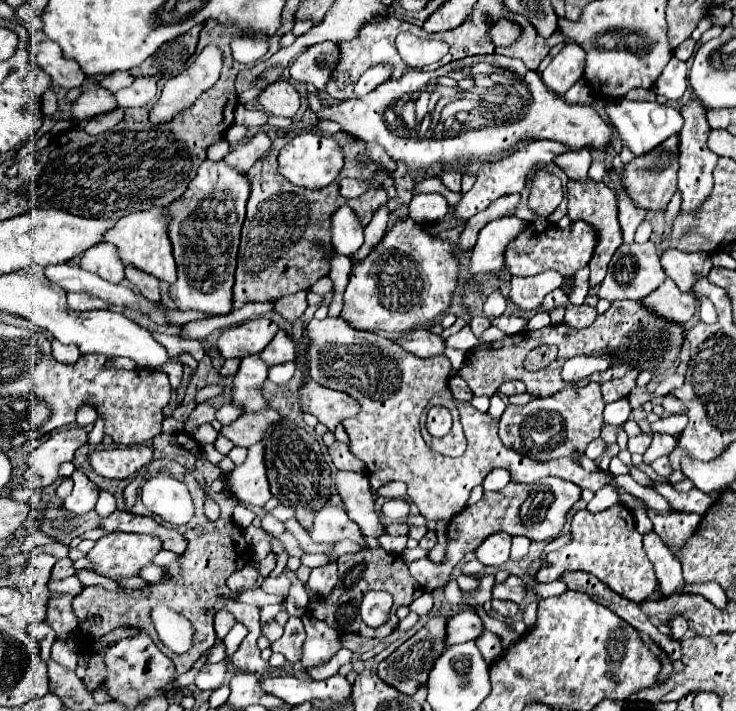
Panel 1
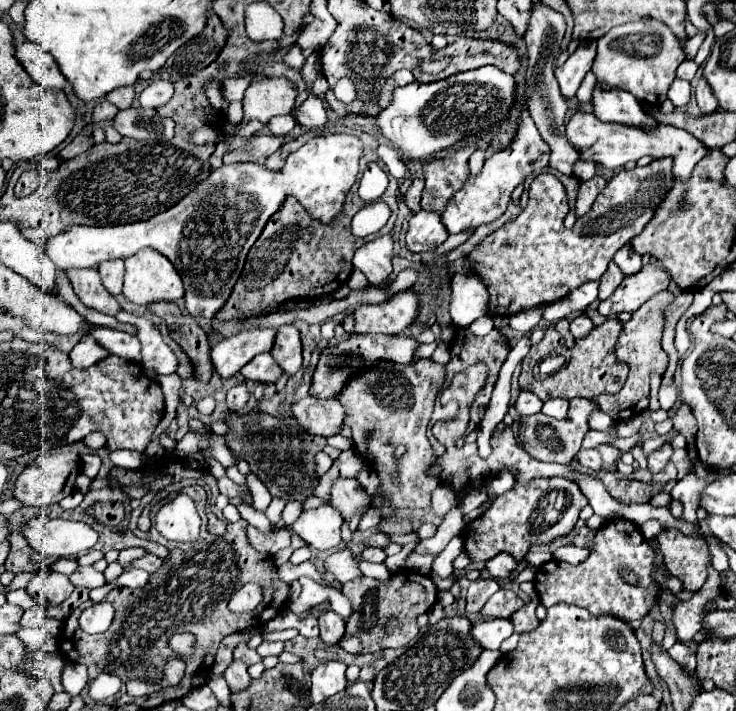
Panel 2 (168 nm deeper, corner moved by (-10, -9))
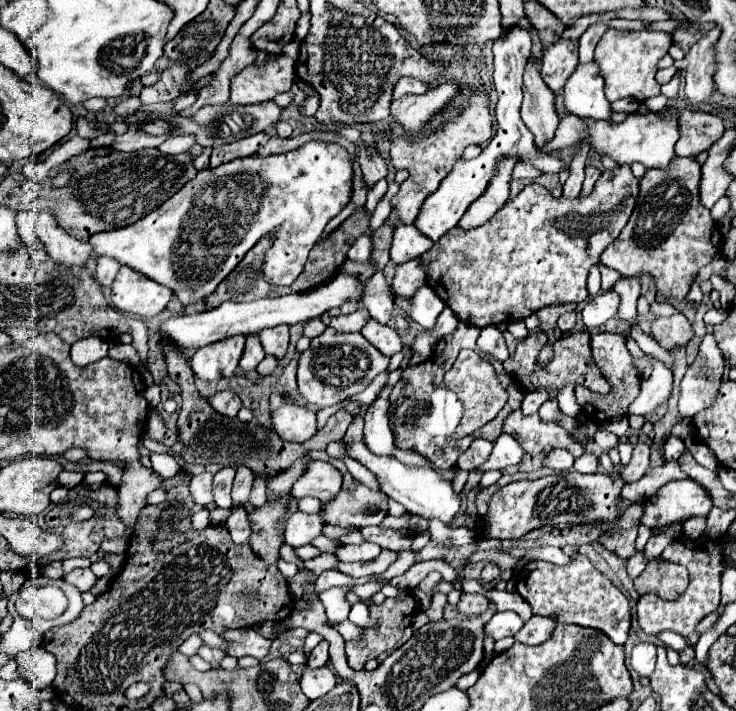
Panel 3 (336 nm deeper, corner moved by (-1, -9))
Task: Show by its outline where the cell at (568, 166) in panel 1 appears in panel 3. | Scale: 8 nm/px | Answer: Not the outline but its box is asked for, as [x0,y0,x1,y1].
[521,58,559,148]

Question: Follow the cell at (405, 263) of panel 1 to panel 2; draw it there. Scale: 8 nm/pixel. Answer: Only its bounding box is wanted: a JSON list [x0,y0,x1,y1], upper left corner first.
[354,292,418,334]

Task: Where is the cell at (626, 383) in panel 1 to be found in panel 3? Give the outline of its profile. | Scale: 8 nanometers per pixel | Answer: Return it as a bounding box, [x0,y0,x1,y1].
[575,332,641,422]

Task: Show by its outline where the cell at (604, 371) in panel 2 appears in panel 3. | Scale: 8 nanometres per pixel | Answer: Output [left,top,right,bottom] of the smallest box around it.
[503,330,611,398]

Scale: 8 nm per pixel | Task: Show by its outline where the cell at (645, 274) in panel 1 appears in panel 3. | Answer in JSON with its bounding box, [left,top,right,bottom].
[583,290,621,328]

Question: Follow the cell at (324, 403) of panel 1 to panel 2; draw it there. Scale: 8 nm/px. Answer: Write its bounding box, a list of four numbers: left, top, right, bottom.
[292,396,346,438]

